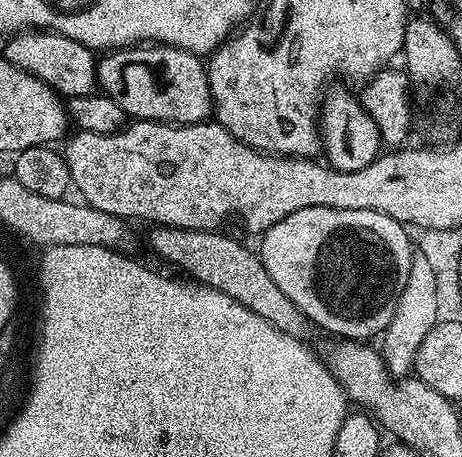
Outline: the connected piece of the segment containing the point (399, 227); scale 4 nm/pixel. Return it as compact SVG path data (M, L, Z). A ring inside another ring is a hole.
M302 208L298 212L290 212L290 216L286 216L286 220L278 220L278 224L274 224L269 230L264 231L259 239L261 242L260 246L258 245L258 253L266 272L270 272L270 280L274 280L274 284L278 284L278 288L282 288L282 292L286 292L286 296L290 296L290 300L308 317L309 323L313 327L321 326L322 329L337 334L337 339L340 340L372 340L368 338L374 337L373 339L375 339L377 336L383 335L384 329L390 324L390 320L394 316L394 308L398 304L398 300L406 288L406 280L410 276L414 251L412 251L412 242L408 239L407 232L409 233L405 223L394 220L382 212L347 210L346 208Z

